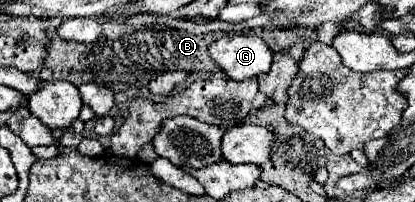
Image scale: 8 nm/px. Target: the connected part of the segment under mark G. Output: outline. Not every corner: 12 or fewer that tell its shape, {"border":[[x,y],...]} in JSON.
{"border":[[226,35],[210,57],[234,81],[256,79],[272,51],[256,35]]}

